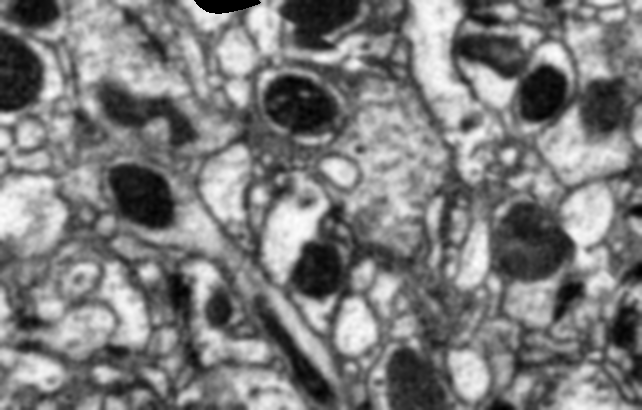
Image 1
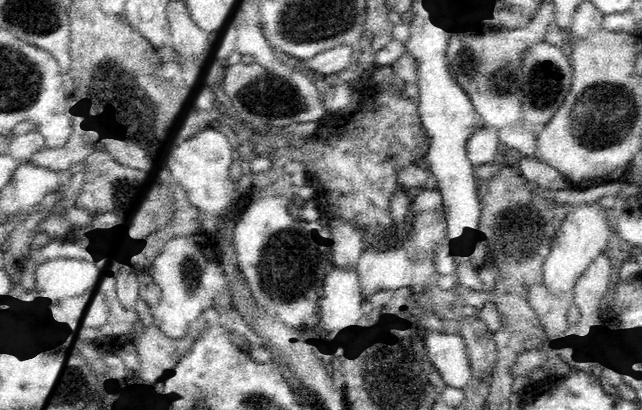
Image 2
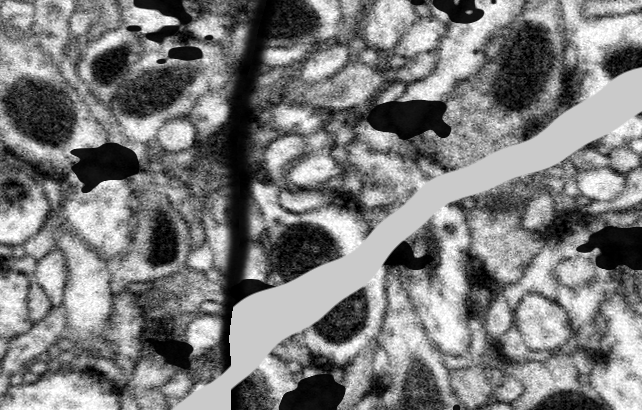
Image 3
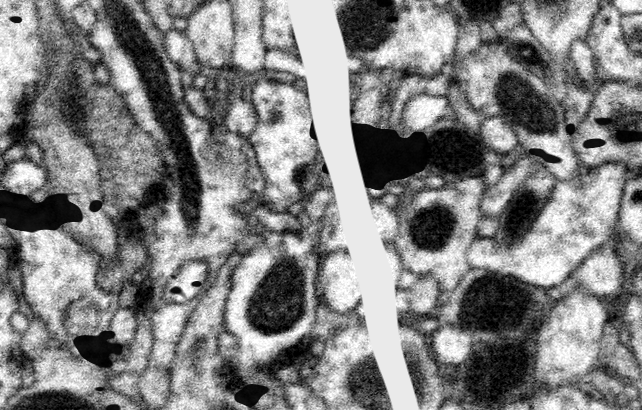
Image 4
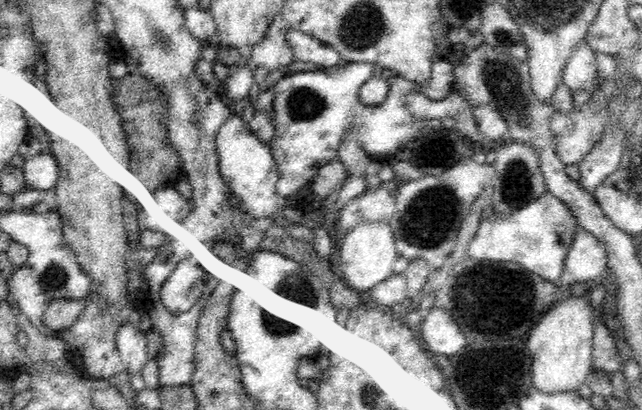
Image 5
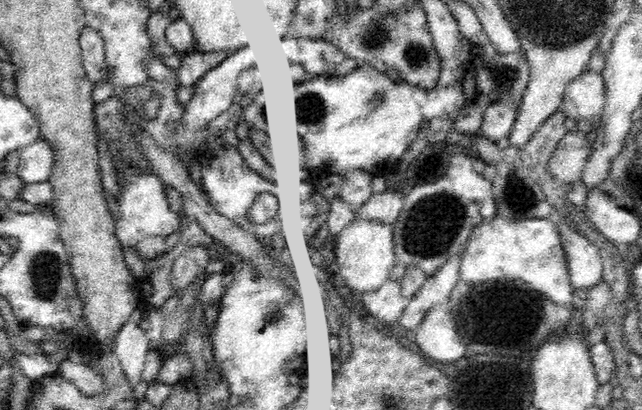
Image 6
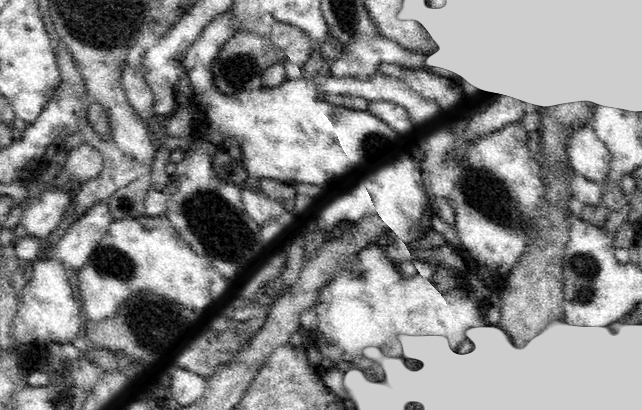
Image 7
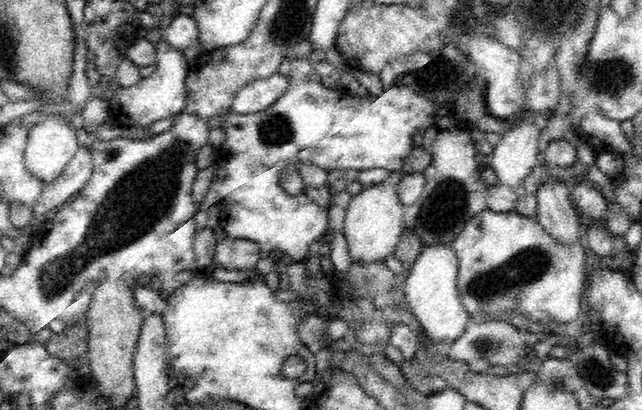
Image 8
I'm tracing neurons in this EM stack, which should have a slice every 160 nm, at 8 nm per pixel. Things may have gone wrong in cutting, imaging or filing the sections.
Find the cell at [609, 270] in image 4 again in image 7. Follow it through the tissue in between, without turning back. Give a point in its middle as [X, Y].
[84, 235]

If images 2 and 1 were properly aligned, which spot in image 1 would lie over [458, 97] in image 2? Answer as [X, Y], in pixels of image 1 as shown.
[459, 96]

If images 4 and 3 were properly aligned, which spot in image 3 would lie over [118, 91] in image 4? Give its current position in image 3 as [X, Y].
[484, 69]

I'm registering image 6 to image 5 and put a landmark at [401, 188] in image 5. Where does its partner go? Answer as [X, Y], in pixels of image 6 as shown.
[400, 199]

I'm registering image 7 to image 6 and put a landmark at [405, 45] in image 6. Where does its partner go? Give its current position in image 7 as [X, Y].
[257, 52]

